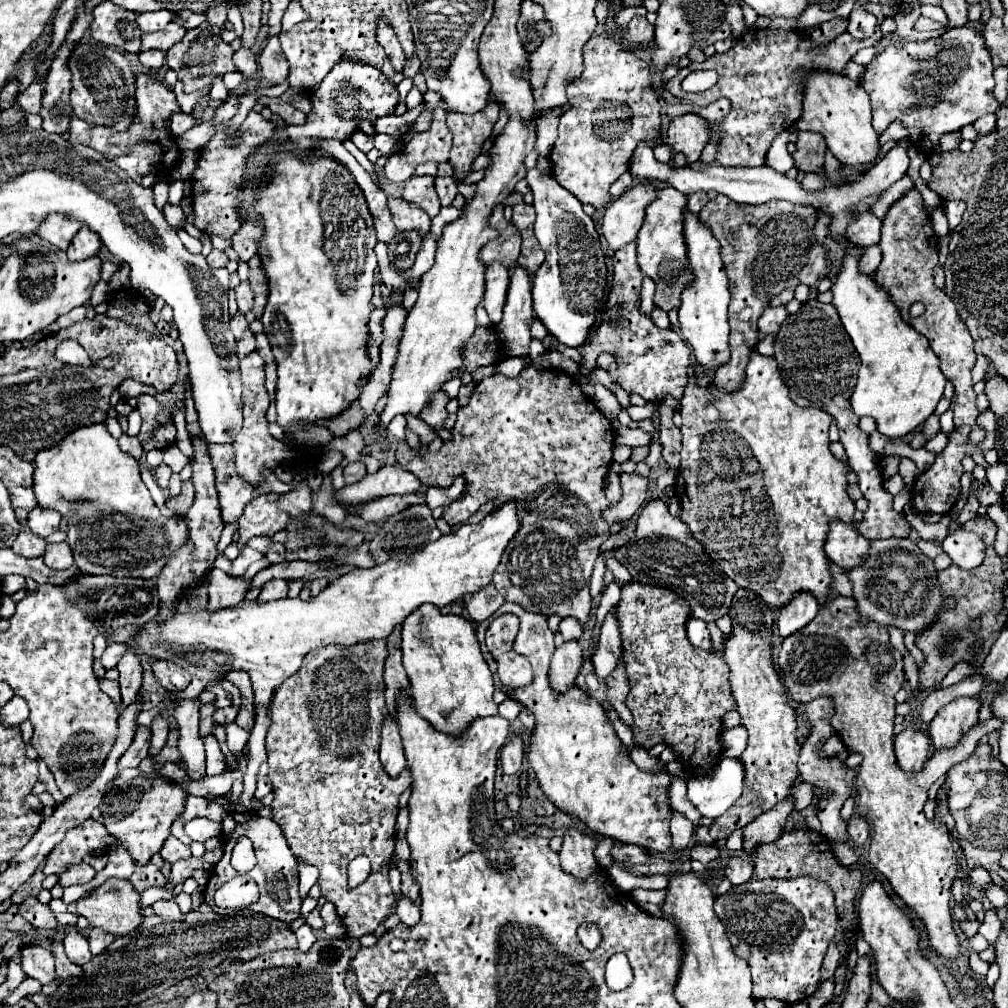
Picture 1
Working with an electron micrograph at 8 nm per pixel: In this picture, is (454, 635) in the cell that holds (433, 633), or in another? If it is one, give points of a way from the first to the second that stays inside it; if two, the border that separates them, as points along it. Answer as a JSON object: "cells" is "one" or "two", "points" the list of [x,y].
{"cells":"one","points":[[443,632]]}

